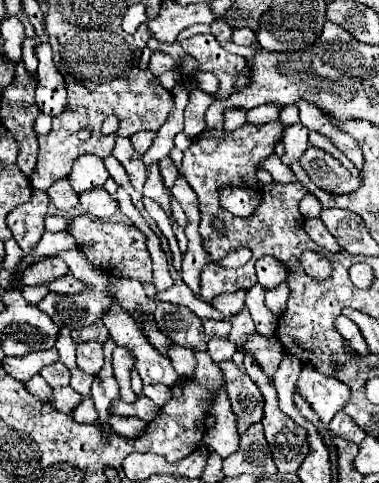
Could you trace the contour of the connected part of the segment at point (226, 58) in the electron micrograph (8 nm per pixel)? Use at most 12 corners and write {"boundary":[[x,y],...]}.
{"boundary":[[207,34],[183,40],[201,72],[217,74],[219,90],[233,93],[248,63]]}

